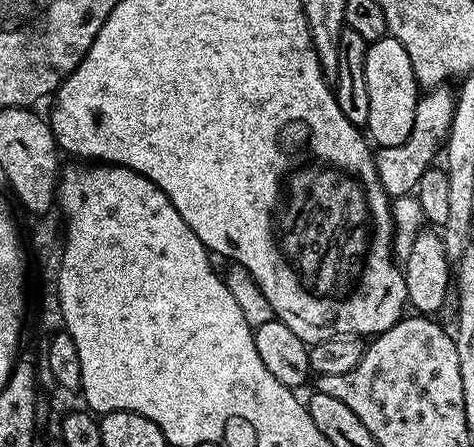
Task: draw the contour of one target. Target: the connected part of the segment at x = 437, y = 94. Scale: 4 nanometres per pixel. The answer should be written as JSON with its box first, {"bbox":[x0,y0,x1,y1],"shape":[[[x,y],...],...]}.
{"bbox":[374,85,457,200],"shape":[[[450,85],[430,87],[420,97],[417,112],[413,116],[413,132],[405,141],[396,146],[381,146],[374,151],[377,176],[385,188],[387,197],[392,200],[403,198],[407,193],[418,191],[421,176],[432,169],[435,157],[440,157],[441,151],[446,147],[447,137],[453,124],[455,115],[455,100],[457,97]]]}

